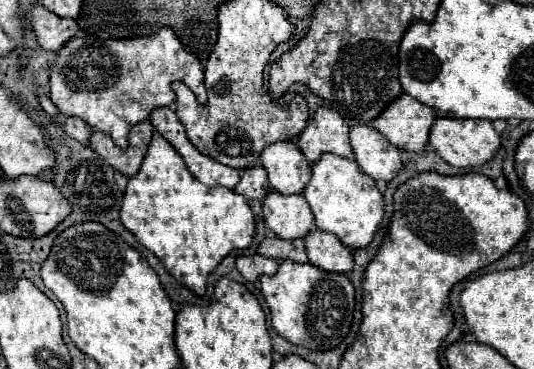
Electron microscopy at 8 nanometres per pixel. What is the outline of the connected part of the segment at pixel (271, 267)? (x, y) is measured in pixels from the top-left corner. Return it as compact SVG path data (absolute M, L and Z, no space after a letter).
M260 254L240 256L236 260L236 268L248 282L258 282L262 274L274 276L278 272L278 262L274 262L274 258L262 258Z

